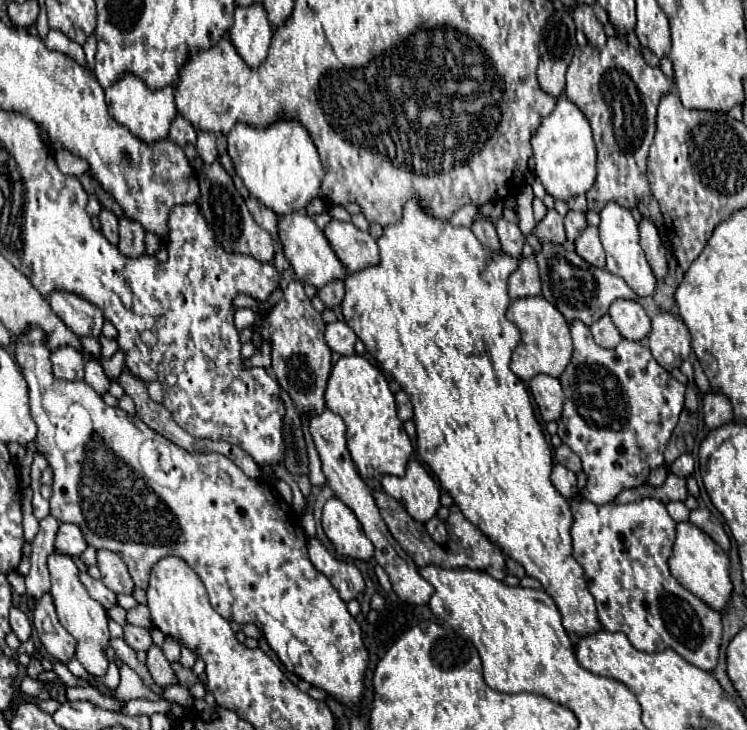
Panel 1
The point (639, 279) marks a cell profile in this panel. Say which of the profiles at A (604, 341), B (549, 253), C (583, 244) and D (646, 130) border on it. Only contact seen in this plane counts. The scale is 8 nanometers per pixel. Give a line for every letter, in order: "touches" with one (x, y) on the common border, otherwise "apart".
A: apart
B: touches (625, 282)
C: touches (602, 246)
D: touches (616, 203)

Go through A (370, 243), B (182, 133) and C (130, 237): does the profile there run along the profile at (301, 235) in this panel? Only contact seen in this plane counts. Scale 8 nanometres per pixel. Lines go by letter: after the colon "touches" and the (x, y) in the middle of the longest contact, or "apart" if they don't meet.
A: touches (334, 251)
B: apart
C: apart

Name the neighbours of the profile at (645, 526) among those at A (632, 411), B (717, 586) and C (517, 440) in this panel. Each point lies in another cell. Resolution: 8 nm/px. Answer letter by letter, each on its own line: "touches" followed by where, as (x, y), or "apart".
A: touches (594, 503)
B: touches (681, 583)
C: touches (582, 566)

